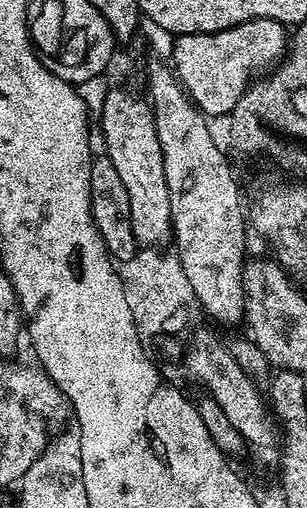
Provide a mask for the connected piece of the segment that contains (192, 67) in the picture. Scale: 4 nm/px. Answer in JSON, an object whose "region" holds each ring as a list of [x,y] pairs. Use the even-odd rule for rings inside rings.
{"region":[[[248,20],[227,30],[177,36],[174,41],[171,64],[182,88],[189,93],[189,99],[206,117],[225,118],[254,77],[276,65],[286,55],[287,28],[278,20]]]}

